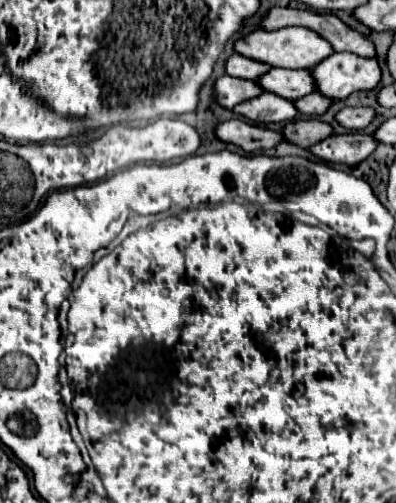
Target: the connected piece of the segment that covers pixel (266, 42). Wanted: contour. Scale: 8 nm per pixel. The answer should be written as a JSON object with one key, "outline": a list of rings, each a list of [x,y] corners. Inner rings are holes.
{"outline":[[[284,27],[278,31],[258,29],[258,31],[238,39],[234,43],[234,49],[248,59],[262,61],[262,63],[268,63],[272,67],[286,67],[286,69],[314,69],[322,59],[326,59],[334,53],[332,45],[308,27]]]}

